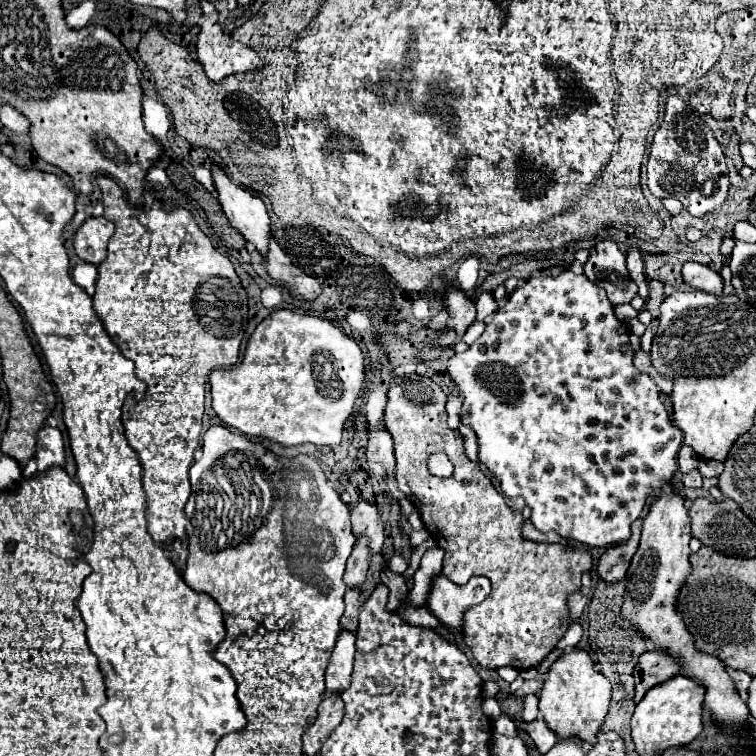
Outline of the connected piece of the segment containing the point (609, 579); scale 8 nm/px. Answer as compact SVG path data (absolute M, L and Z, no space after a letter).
M641 519L633 523L633 535L629 537L629 541L623 541L615 547L609 547L597 563L597 575L599 579L603 579L605 583L617 583L623 581L629 569L629 561L637 551L639 545L639 535L641 535Z

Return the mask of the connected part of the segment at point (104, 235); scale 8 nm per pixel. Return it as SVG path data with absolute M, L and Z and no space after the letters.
M87 217L85 223L73 235L75 253L93 265L99 265L107 257L107 241L113 235L113 223L105 217Z

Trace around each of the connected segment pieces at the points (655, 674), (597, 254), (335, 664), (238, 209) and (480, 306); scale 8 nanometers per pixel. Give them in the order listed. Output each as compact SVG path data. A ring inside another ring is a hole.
M665 649L643 653L633 671L637 683L635 691L637 695L643 697L651 687L665 683L679 673L681 673L681 665Z
M611 239L599 241L583 267L585 277L599 285L601 289L605 289L613 305L629 303L635 297L637 285L629 277L625 267L625 255L619 251L615 241Z
M343 629L337 637L335 649L331 653L325 671L325 685L329 693L339 693L349 687L353 671L353 655L355 655L355 633Z
M213 167L213 181L229 223L265 257L271 239L271 221L263 199L235 185L219 167Z
M483 291L477 297L477 321L483 321L487 315L491 315L495 311L497 311L497 303L495 303L493 295L487 293L487 291Z

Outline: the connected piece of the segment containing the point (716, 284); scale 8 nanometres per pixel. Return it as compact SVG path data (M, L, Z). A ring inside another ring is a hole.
M685 263L683 265L683 281L697 289L697 291L705 291L705 293L715 293L721 295L723 293L723 279L717 271L713 271L709 265L701 265L701 263Z

